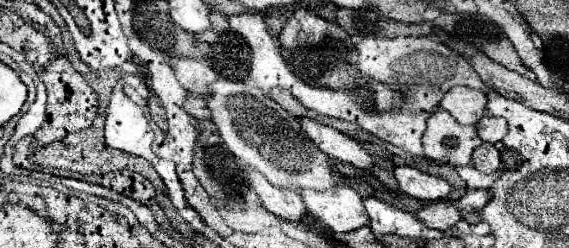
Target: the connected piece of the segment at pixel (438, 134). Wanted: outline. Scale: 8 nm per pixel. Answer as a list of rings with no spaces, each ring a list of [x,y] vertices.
[[[442,108],[432,112],[422,136],[424,154],[434,162],[446,162],[450,166],[468,166],[472,162],[472,150],[480,144],[482,140],[476,136],[474,126],[458,124]]]

